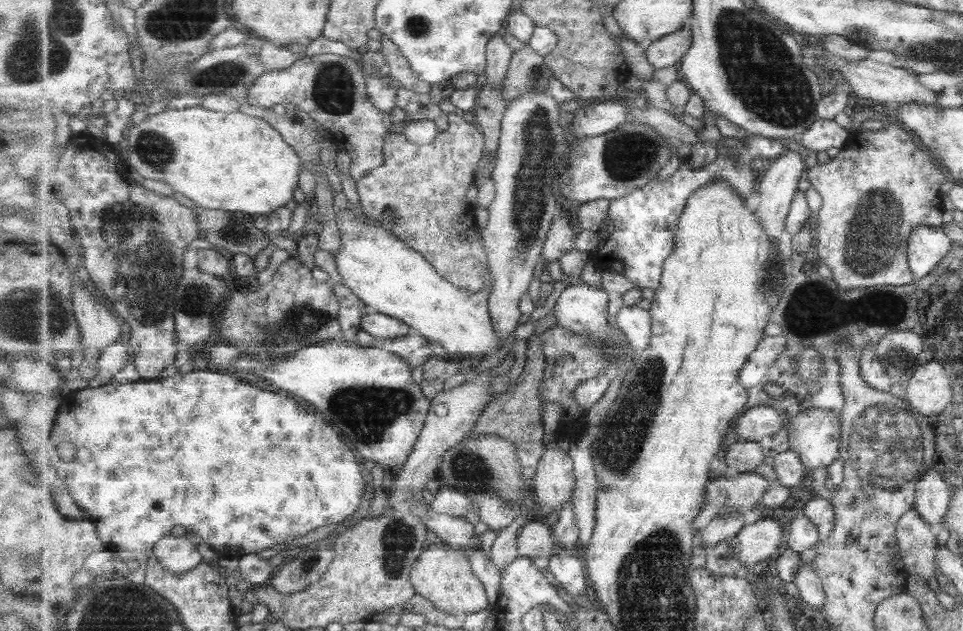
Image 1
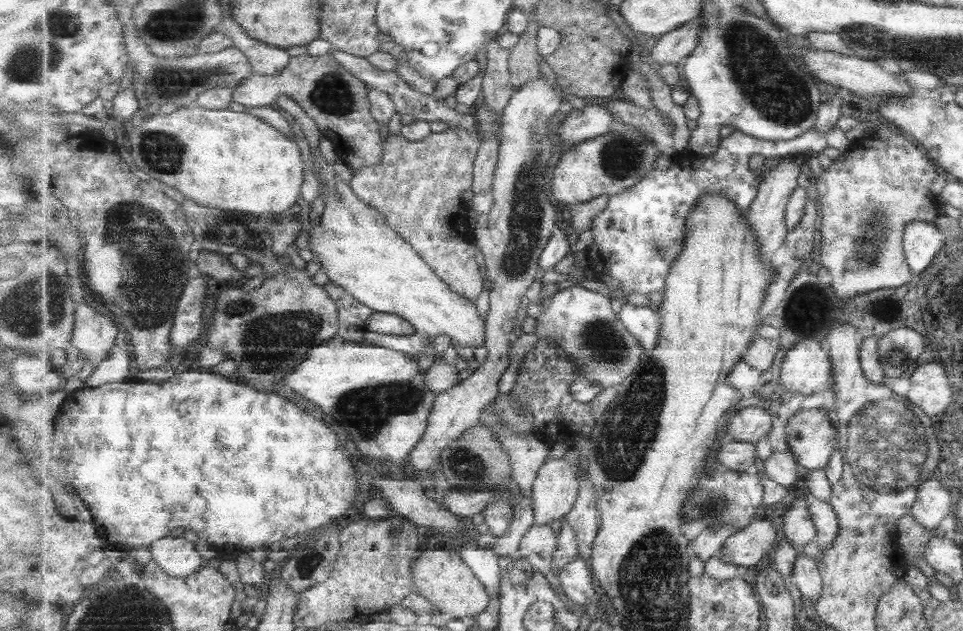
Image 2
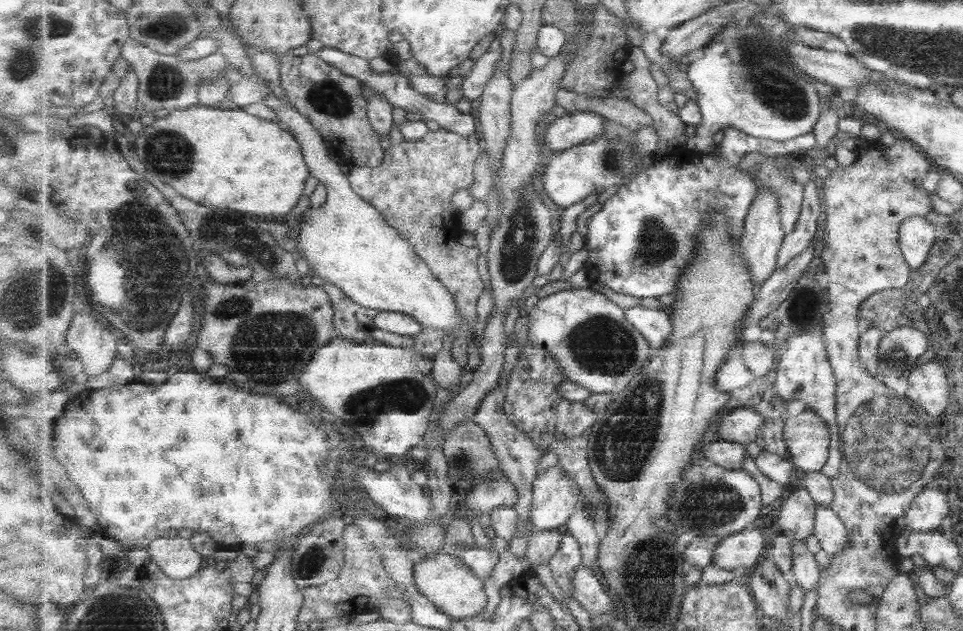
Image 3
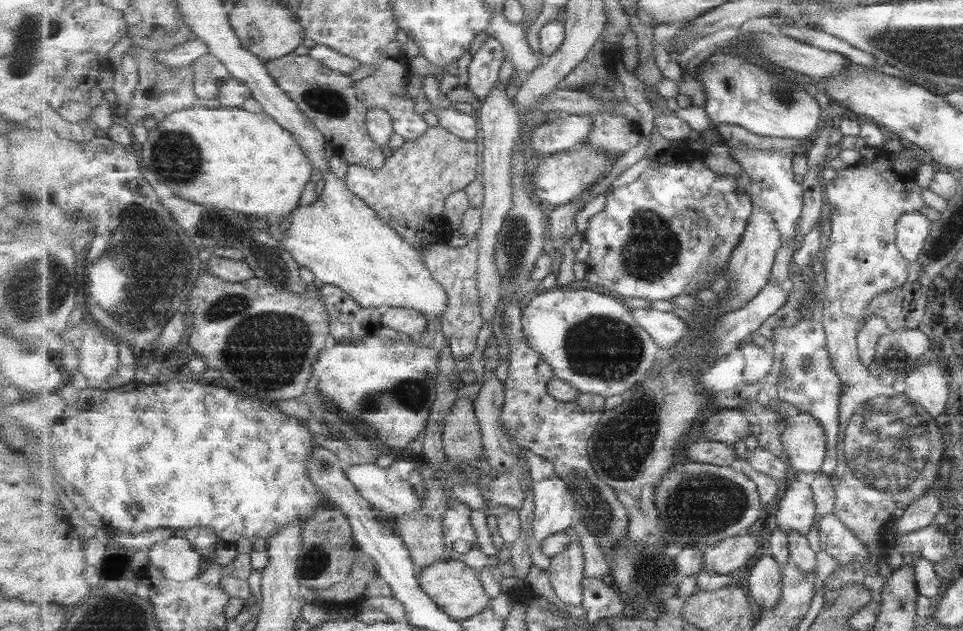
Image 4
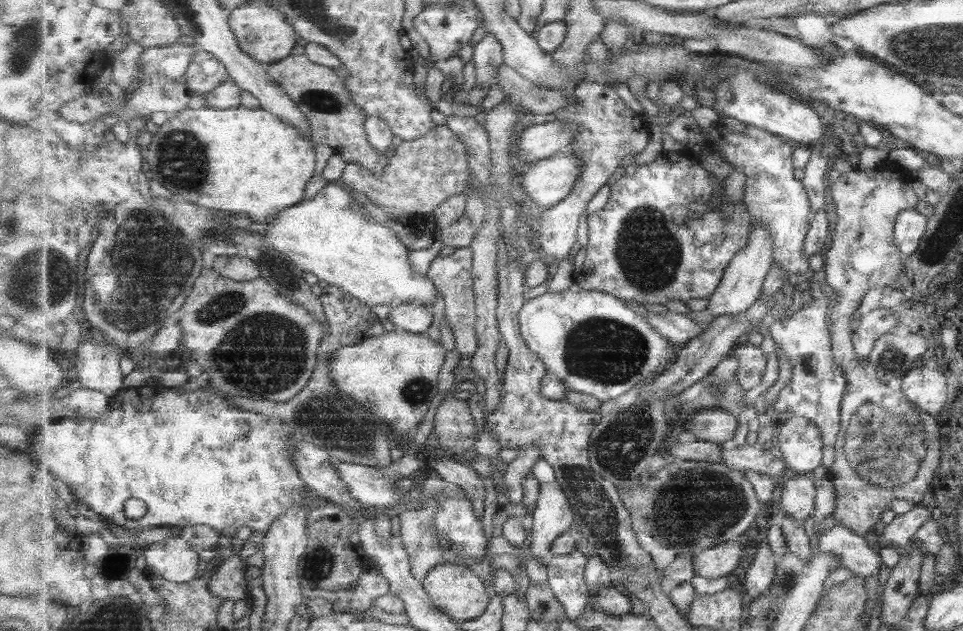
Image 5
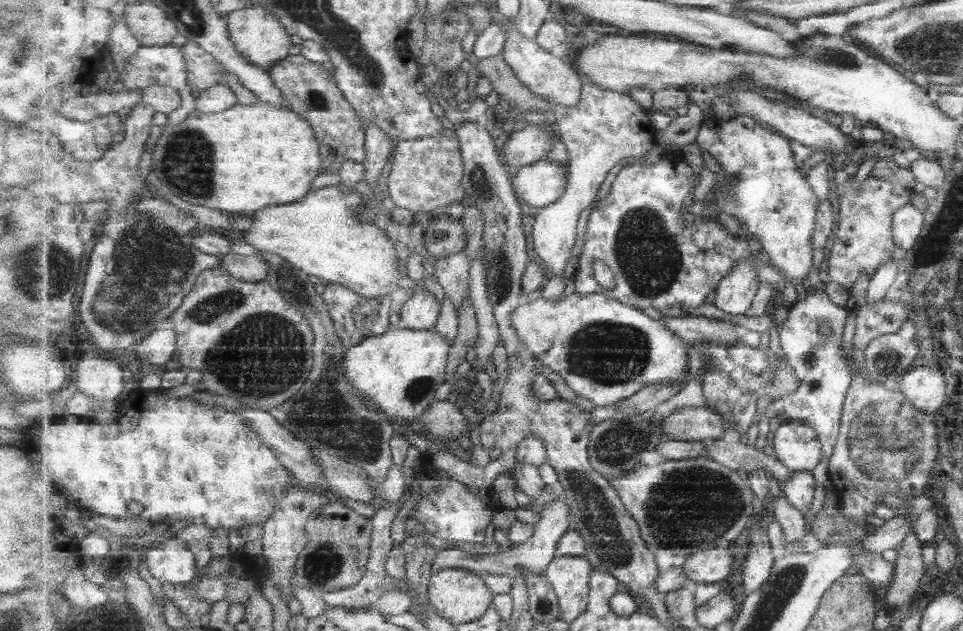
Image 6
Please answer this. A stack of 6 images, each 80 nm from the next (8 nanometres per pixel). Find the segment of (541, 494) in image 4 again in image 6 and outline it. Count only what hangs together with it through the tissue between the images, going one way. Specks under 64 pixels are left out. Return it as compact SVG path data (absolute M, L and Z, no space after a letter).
M556 498L550 503L545 504L545 508L540 513L540 520L535 524L533 536L521 544L513 544L508 551L483 555L472 553L469 548L463 546L459 549L453 548L438 551L432 564L432 574L437 574L437 572L449 568L461 568L480 575L488 573L497 576L503 575L512 580L519 577L525 579L527 573L543 575L557 556L557 545L560 544L561 538L570 530L571 510L569 506L563 505L562 502Z

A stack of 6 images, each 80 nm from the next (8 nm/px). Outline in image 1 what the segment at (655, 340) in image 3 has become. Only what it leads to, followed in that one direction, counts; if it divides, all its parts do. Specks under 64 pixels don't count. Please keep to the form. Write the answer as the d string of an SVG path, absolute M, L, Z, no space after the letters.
M624 306L616 316L616 324L626 334L631 350L644 351L651 342L652 324L650 312L646 309Z

